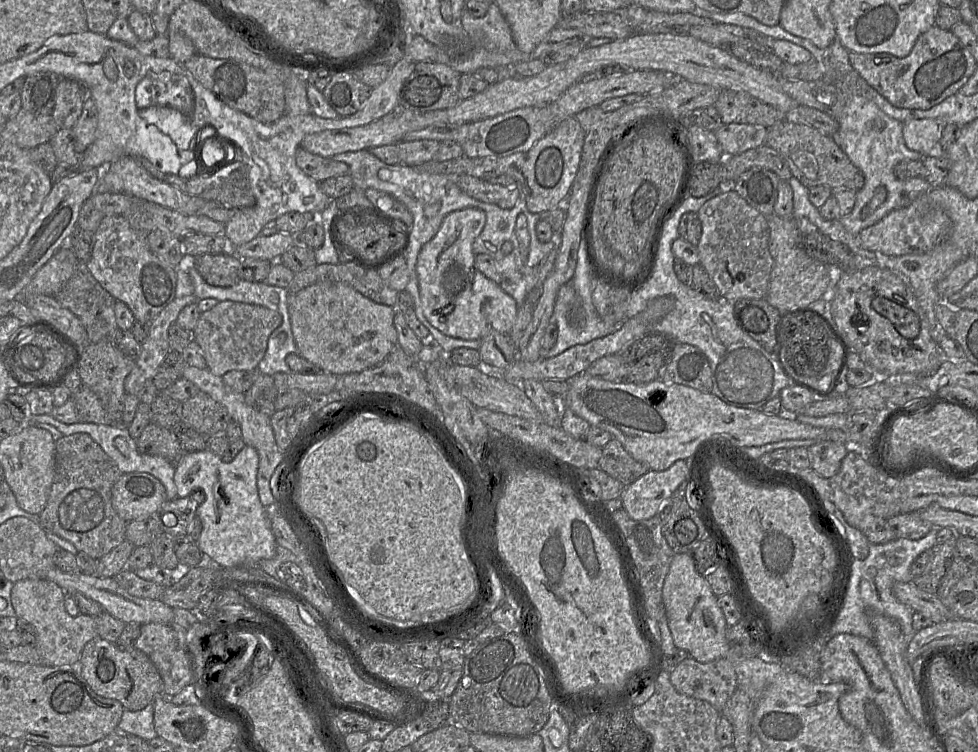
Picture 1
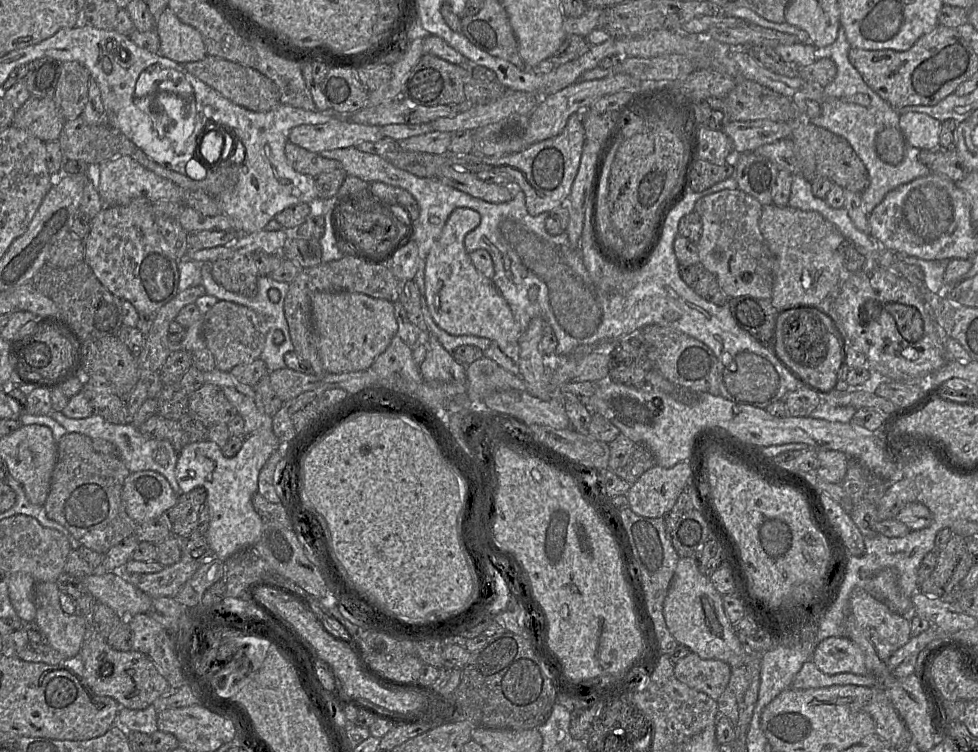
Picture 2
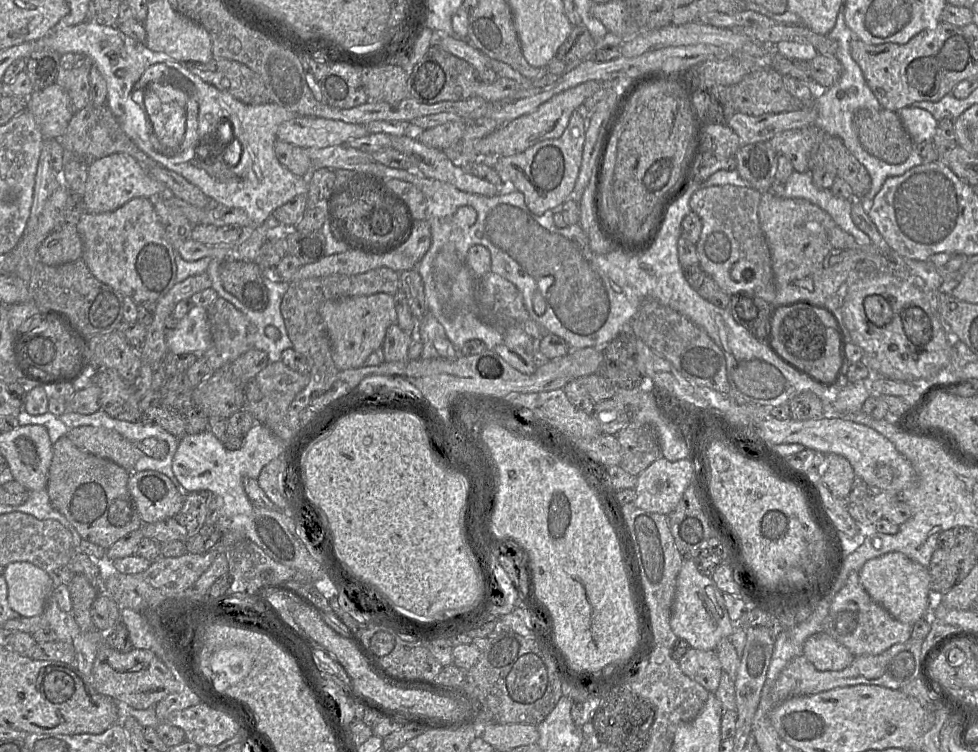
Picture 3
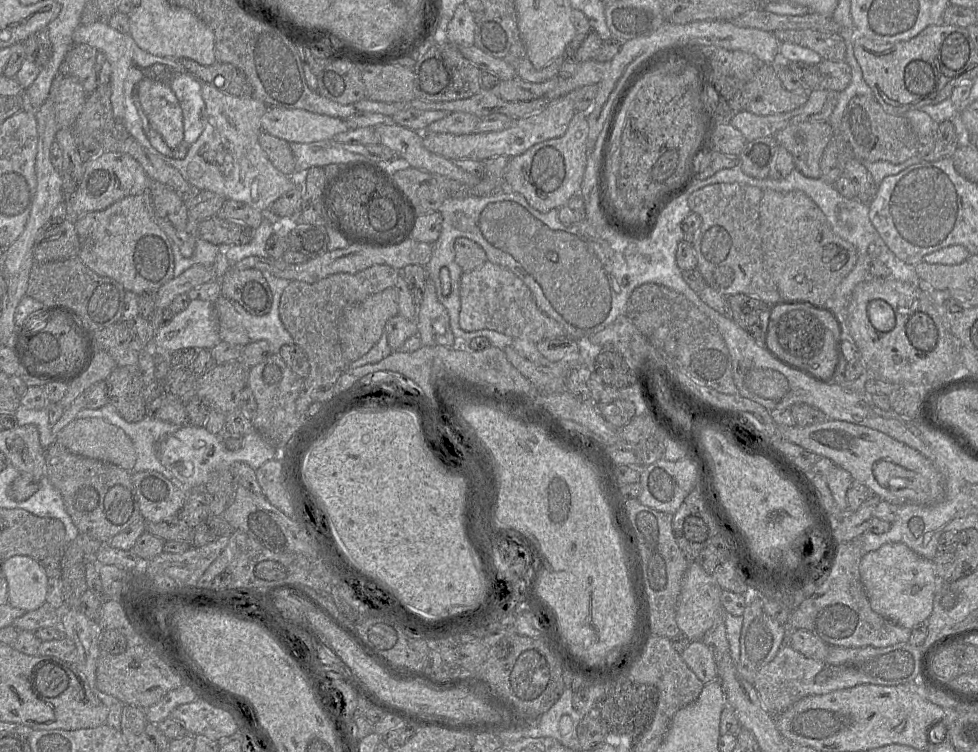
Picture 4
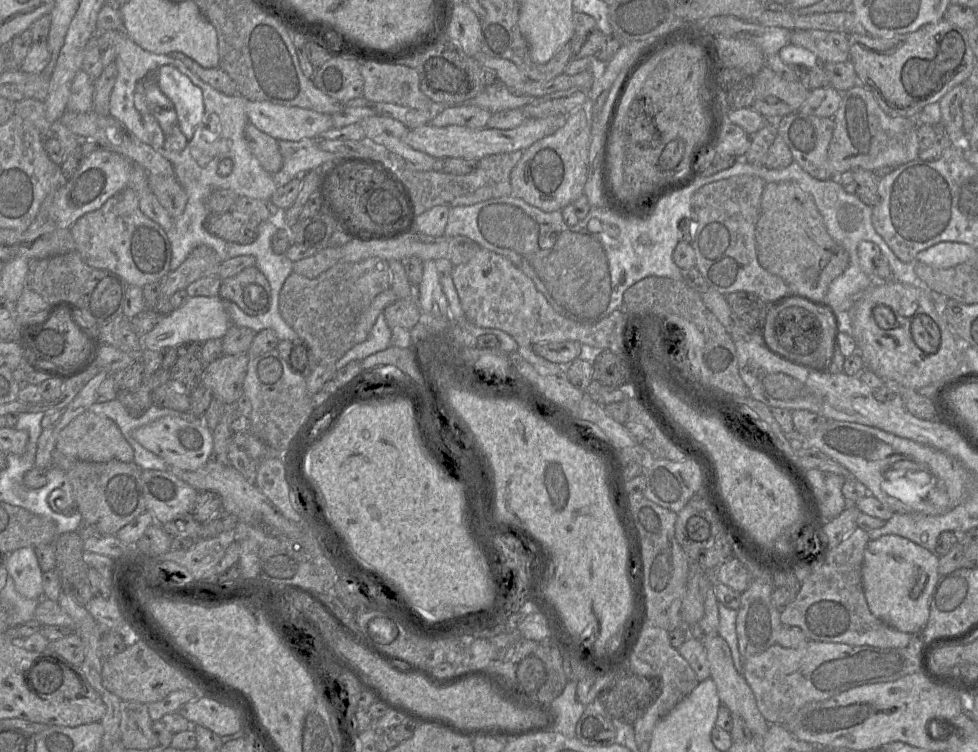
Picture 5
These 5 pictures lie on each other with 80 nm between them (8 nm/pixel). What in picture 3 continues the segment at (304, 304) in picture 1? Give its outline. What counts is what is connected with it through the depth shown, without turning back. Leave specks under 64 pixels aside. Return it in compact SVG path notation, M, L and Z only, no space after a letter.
M388 293L329 299L321 305L320 314L328 331L333 362L339 371L367 367L364 362L382 346L387 328L397 323L395 298Z

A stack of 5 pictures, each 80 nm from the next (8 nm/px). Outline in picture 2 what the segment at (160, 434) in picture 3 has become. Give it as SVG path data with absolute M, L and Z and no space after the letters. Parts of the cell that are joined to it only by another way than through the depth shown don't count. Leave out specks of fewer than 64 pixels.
M51 411L48 415L63 426L68 433L80 433L91 439L100 438L114 444L118 448L118 457L125 464L130 473L144 470L158 472L168 480L178 497L183 494L175 476L178 453L168 441L146 438L140 433L139 429L134 427L131 423L123 425L112 424L106 421L102 416L94 413L82 419L68 418L62 411Z

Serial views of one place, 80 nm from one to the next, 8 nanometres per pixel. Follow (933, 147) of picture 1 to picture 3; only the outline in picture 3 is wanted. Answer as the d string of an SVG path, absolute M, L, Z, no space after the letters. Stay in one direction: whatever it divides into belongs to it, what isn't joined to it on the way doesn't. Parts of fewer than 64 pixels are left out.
M911 107L898 111L898 115L915 144L933 141L938 121L926 110Z

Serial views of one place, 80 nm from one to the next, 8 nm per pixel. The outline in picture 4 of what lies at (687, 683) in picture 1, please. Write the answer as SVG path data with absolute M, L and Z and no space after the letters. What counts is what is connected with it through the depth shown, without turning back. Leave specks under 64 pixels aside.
M692 640L680 655L702 683L718 680L713 653L701 640Z

